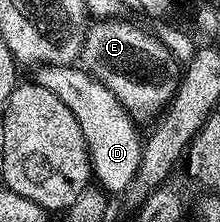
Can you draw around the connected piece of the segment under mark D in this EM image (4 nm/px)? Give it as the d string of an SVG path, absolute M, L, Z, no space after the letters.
M78 65L44 67L35 70L32 79L44 89L56 93L56 97L60 97L60 101L72 109L72 117L76 117L84 133L90 154L90 170L97 186L107 193L129 192L137 170L140 169L144 139L141 134L138 136L135 116L126 111L124 105L120 105L116 93L112 93L112 89L105 87L89 71Z

